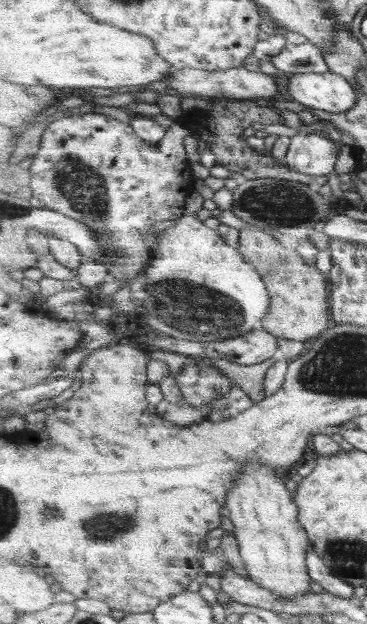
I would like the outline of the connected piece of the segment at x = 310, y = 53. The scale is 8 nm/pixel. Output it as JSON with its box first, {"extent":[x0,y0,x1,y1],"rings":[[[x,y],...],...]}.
{"extent":[272,41,332,76],"rings":[[[311,41],[303,45],[289,43],[272,62],[280,73],[289,76],[332,71],[322,49]]]}

